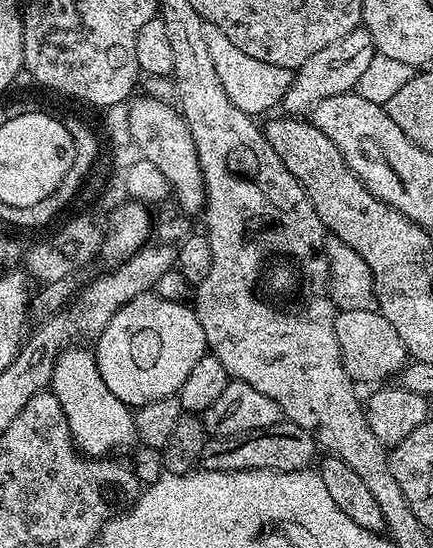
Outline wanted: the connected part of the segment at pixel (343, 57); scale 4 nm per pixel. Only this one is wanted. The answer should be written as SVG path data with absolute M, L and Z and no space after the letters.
M363 28L342 36L342 40L334 40L334 44L326 44L322 52L314 52L314 56L310 56L310 60L306 60L306 64L302 64L293 73L292 83L282 103L283 113L288 116L304 116L319 102L326 100L326 96L355 91L362 80L362 72L370 68L370 60L376 53L376 45L370 32Z

